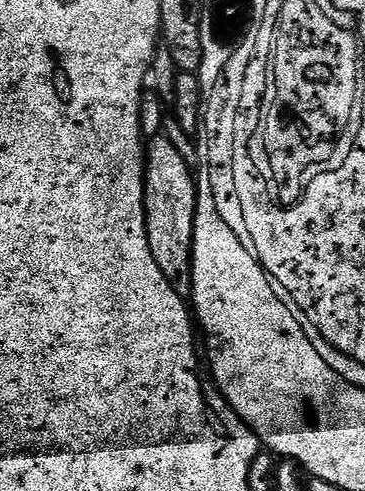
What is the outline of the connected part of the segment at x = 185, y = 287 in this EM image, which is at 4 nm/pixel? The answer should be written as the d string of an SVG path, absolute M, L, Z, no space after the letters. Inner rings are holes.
M158 136L146 143L145 169L143 171L143 207L147 213L147 235L149 248L153 252L153 260L157 260L157 268L173 284L173 288L184 300L191 296L191 253L193 252L195 236L195 217L197 216L197 200L199 187L196 175L193 173L192 163L181 156L181 152L166 136Z

